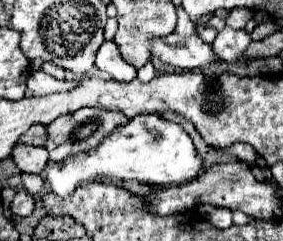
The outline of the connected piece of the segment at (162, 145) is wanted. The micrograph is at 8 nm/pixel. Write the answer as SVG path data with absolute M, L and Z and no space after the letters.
M141 114L135 116L127 126L117 128L101 142L99 148L87 154L67 156L63 162L47 166L47 184L57 196L71 194L79 182L97 180L99 174L121 180L137 180L153 186L171 186L195 180L211 164L213 160L201 158L189 134L185 134L175 122L167 122L157 114Z

